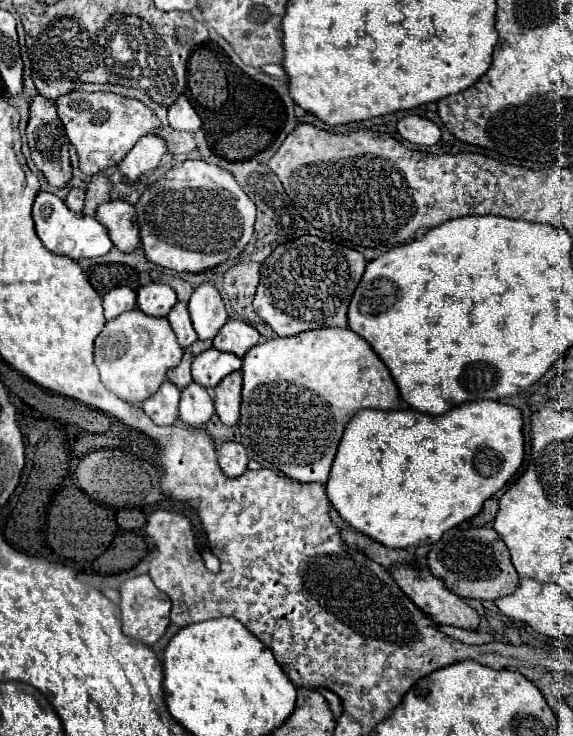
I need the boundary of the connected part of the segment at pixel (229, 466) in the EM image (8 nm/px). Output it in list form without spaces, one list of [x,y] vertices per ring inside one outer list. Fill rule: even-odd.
[[[238,442],[220,444],[218,446],[218,466],[230,478],[244,474],[246,466],[248,466],[248,456],[246,456],[244,446]]]

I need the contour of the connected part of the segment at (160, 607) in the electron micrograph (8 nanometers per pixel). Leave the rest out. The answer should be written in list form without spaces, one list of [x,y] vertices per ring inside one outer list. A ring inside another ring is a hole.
[[[140,574],[122,582],[120,612],[122,612],[122,632],[128,638],[152,646],[166,632],[166,626],[170,622],[170,598],[154,586],[148,574]]]

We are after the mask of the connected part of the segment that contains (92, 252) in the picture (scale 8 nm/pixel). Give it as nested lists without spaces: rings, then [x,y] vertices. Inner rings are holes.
[[[38,192],[36,200],[34,200],[34,224],[36,224],[36,232],[42,240],[42,244],[58,256],[68,256],[72,260],[80,260],[80,258],[94,258],[94,256],[102,256],[106,254],[114,244],[108,238],[108,232],[104,226],[100,226],[100,222],[92,216],[84,216],[84,214],[76,214],[72,210],[68,210],[68,206],[64,204],[64,200],[60,200],[56,194],[50,192]]]

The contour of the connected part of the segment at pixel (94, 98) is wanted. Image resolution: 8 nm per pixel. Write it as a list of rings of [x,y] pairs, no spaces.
[[[70,92],[56,100],[58,118],[66,130],[70,144],[74,144],[78,152],[78,166],[84,174],[94,176],[110,166],[118,166],[124,156],[132,150],[132,146],[146,134],[152,134],[160,124],[152,114],[136,98],[124,98],[112,92]]]

